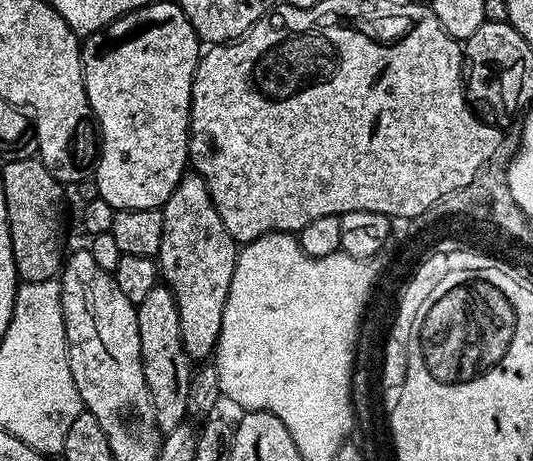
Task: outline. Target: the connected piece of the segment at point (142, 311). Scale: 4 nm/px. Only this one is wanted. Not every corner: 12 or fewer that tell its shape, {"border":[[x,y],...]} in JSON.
{"border":[[169,287],[137,303],[144,381],[163,433],[187,422],[192,360]]}

